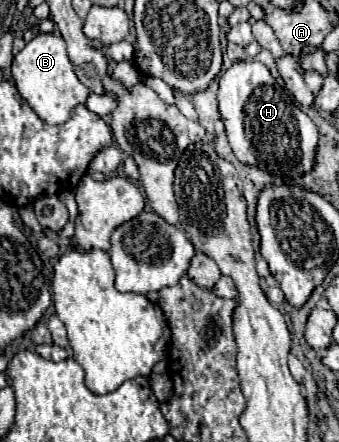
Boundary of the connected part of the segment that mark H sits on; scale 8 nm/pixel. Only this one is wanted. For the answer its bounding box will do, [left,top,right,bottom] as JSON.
[218,62,318,178]

